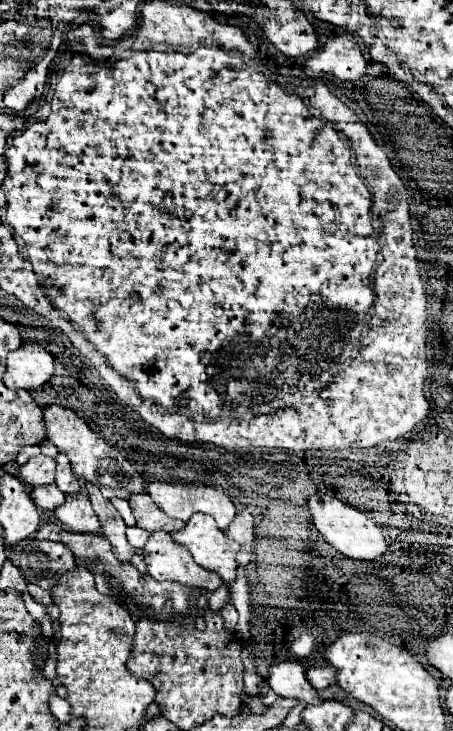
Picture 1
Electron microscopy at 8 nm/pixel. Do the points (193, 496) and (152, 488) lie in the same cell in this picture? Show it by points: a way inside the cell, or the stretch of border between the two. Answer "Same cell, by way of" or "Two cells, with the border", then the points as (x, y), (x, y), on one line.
Same cell, by way of (172, 500)

